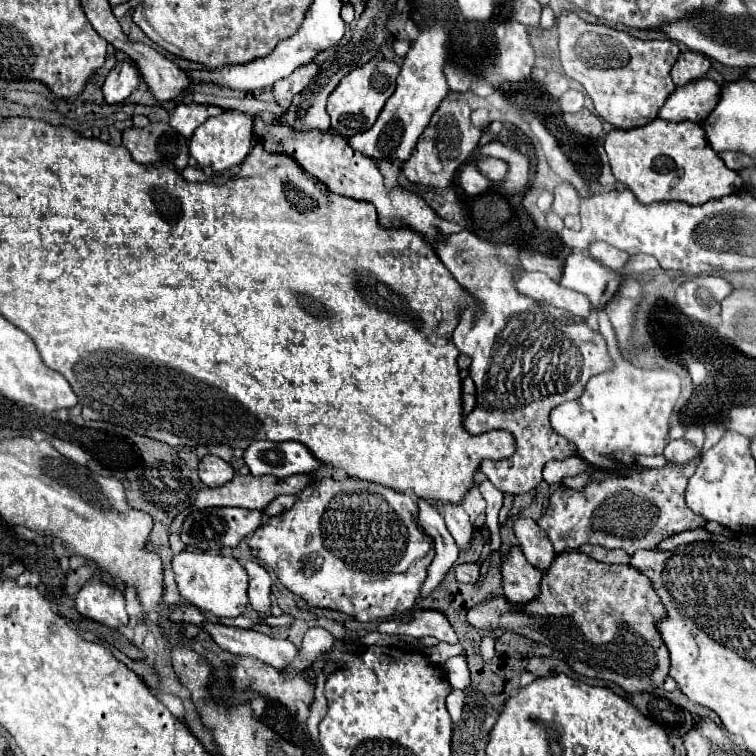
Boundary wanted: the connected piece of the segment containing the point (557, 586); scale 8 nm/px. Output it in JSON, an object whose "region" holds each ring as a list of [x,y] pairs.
{"region":[[[565,552],[557,556],[557,560],[553,560],[549,570],[543,574],[539,594],[533,600],[513,604],[505,596],[495,596],[479,602],[467,612],[467,620],[475,628],[509,630],[547,644],[553,650],[559,650],[563,660],[577,674],[615,682],[627,692],[651,692],[653,688],[663,686],[669,674],[669,652],[655,628],[655,622],[661,616],[665,616],[663,604],[639,570],[629,564],[603,564],[581,552]]]}

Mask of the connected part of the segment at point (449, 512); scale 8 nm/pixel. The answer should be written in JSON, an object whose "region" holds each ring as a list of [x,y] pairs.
{"region":[[[443,504],[443,518],[445,518],[445,524],[447,524],[451,536],[459,544],[459,548],[467,550],[469,542],[471,542],[473,526],[469,522],[469,516],[461,508],[461,504]]]}

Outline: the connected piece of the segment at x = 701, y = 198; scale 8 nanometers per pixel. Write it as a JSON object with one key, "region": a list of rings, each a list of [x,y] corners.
{"region":[[[663,118],[631,130],[611,130],[605,138],[605,152],[613,176],[623,182],[637,200],[651,202],[687,202],[703,204],[733,192],[737,174],[725,166],[719,154],[705,140],[705,130],[693,122],[669,122]]]}

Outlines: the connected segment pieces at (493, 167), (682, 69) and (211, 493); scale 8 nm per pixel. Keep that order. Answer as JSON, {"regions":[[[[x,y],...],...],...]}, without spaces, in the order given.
{"regions":[[[[483,158],[483,164],[477,164],[477,168],[493,182],[503,180],[505,172],[507,172],[507,162],[503,160],[495,160],[495,158]]],[[[681,52],[677,62],[671,68],[671,80],[675,86],[683,86],[691,80],[697,80],[701,76],[705,76],[711,68],[711,60],[699,52]]],[[[295,474],[283,480],[277,480],[275,476],[235,476],[231,482],[219,486],[219,488],[203,488],[193,504],[193,508],[211,508],[211,506],[241,506],[241,508],[253,508],[253,510],[265,510],[265,506],[269,502],[273,502],[277,496],[283,494],[291,494],[297,496],[299,492],[303,492],[309,484],[313,482],[313,476],[309,474]]]]}

